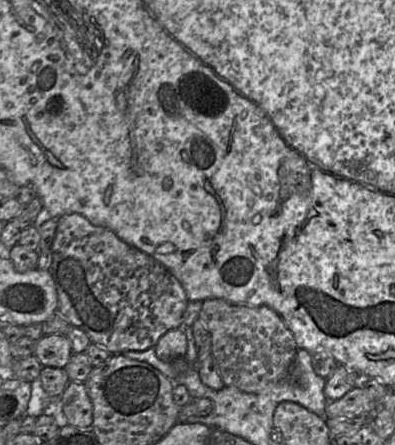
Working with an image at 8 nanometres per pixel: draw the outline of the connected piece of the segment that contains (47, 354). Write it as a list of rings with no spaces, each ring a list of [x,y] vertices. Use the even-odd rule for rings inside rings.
[[[65,334],[43,335],[36,341],[34,355],[42,366],[64,368],[71,355],[71,343]]]

